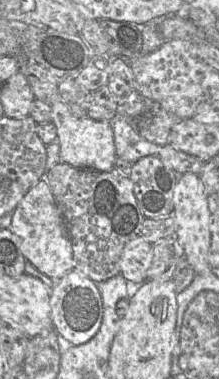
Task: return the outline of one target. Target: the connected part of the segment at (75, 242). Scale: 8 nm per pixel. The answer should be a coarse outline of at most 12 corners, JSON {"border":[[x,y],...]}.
{"border":[[60,162],[45,173],[73,267],[120,274],[144,222],[129,177]]}

